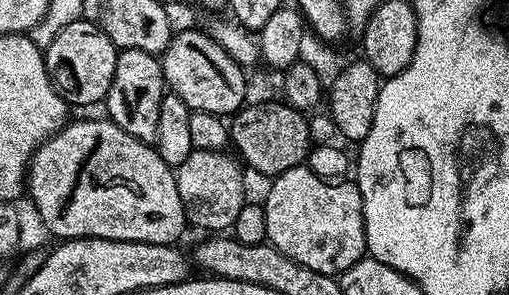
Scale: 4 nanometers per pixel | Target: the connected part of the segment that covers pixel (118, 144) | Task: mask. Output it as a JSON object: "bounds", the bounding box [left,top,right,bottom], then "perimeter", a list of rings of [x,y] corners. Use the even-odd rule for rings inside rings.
{"bounds":[24,120,188,245],"perimeter":[[[112,120],[73,121],[63,125],[43,145],[38,146],[30,158],[24,185],[43,227],[55,233],[58,239],[99,237],[109,241],[174,245],[177,237],[188,229],[188,222],[184,203],[180,203],[180,191],[176,187],[172,166],[160,159],[154,145],[146,145],[128,135],[128,131]]]}

